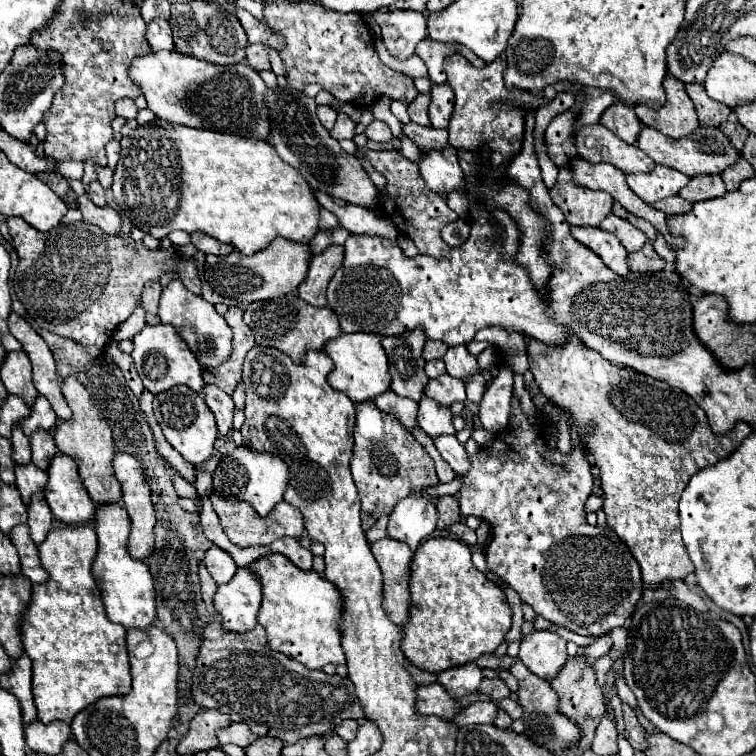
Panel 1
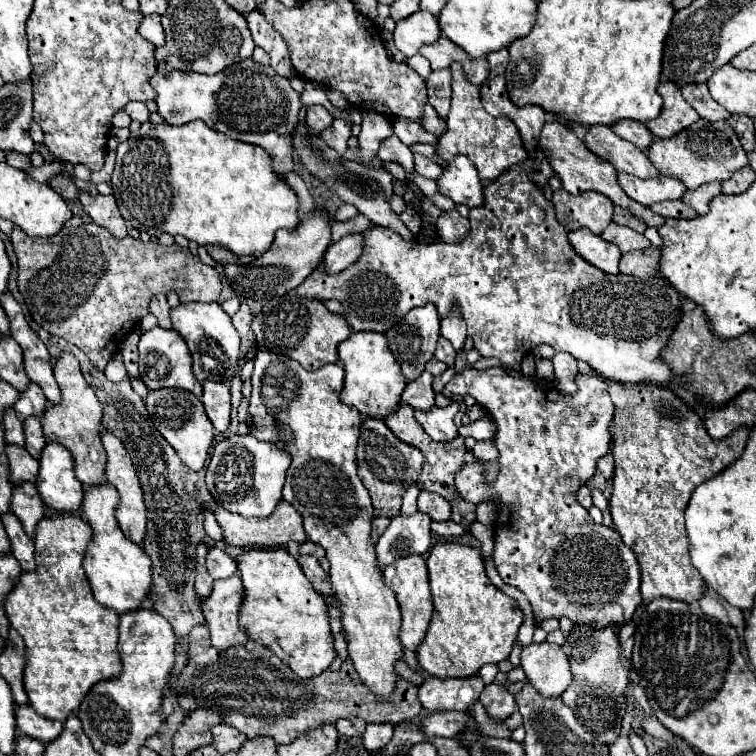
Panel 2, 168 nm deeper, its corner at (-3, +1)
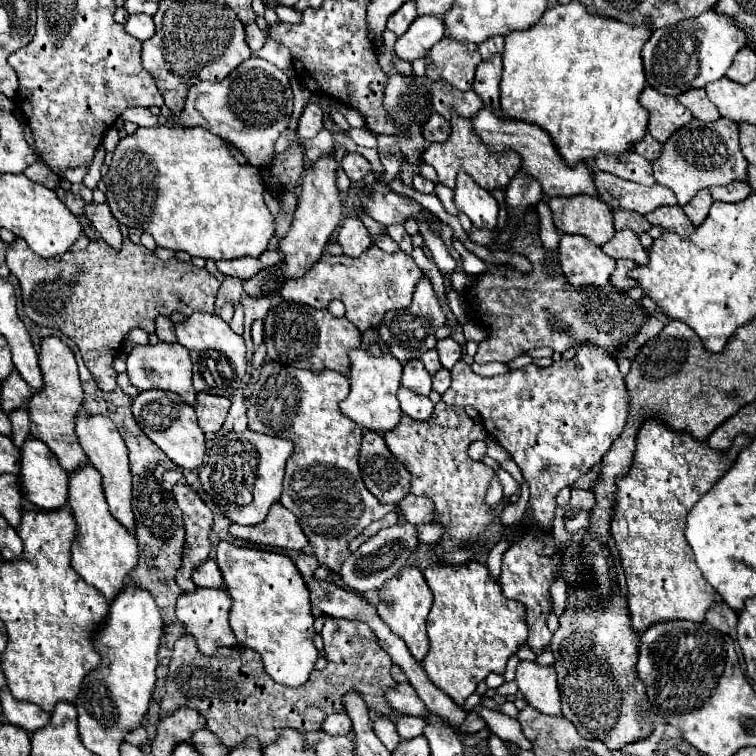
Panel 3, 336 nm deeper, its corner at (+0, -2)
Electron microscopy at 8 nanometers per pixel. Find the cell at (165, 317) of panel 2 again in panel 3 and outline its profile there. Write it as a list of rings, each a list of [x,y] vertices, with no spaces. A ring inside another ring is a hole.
[[[157,317],[157,331],[155,333],[157,333],[159,341],[167,341],[167,343],[177,341],[175,327],[173,327],[173,321],[169,317]]]

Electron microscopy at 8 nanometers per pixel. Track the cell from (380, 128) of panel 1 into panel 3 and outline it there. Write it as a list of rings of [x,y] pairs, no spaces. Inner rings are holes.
[[[347,153],[341,165],[351,181],[363,181],[363,177],[371,171],[371,163],[361,153]]]

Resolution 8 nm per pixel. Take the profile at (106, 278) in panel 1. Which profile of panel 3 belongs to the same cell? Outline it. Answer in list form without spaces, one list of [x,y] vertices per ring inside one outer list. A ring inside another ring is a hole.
[[[15,237],[7,249],[7,267],[19,279],[25,315],[39,327],[55,329],[75,341],[87,369],[103,391],[117,387],[113,359],[131,329],[141,327],[153,333],[155,317],[169,317],[171,311],[181,311],[185,317],[195,311],[211,313],[219,291],[219,281],[205,267],[195,267],[177,257],[163,261],[131,239],[123,241],[121,251],[97,239],[89,241],[83,251],[43,259],[29,249],[25,239]]]

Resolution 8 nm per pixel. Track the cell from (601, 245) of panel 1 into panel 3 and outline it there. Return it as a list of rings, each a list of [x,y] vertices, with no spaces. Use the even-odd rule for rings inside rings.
[[[561,235],[557,249],[559,265],[571,285],[607,285],[615,259],[581,235]]]

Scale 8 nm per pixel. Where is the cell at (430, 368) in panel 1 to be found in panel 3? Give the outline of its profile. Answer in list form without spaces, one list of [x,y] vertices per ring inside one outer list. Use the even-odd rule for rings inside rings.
[[[431,349],[429,353],[425,353],[425,357],[421,357],[421,361],[423,361],[425,369],[427,369],[431,375],[435,375],[435,373],[441,369],[441,363],[437,361],[437,351],[435,351],[435,349]]]

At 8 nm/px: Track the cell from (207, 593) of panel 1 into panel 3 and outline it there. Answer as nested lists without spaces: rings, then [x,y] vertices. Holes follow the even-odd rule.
[[[175,485],[173,495],[177,505],[183,511],[183,525],[185,525],[185,551],[183,551],[183,561],[181,569],[177,573],[177,585],[189,593],[195,591],[195,583],[191,581],[193,569],[197,565],[205,563],[211,551],[211,541],[209,541],[209,531],[213,525],[213,513],[207,509],[207,505],[199,499],[197,491],[187,487],[187,485]]]

